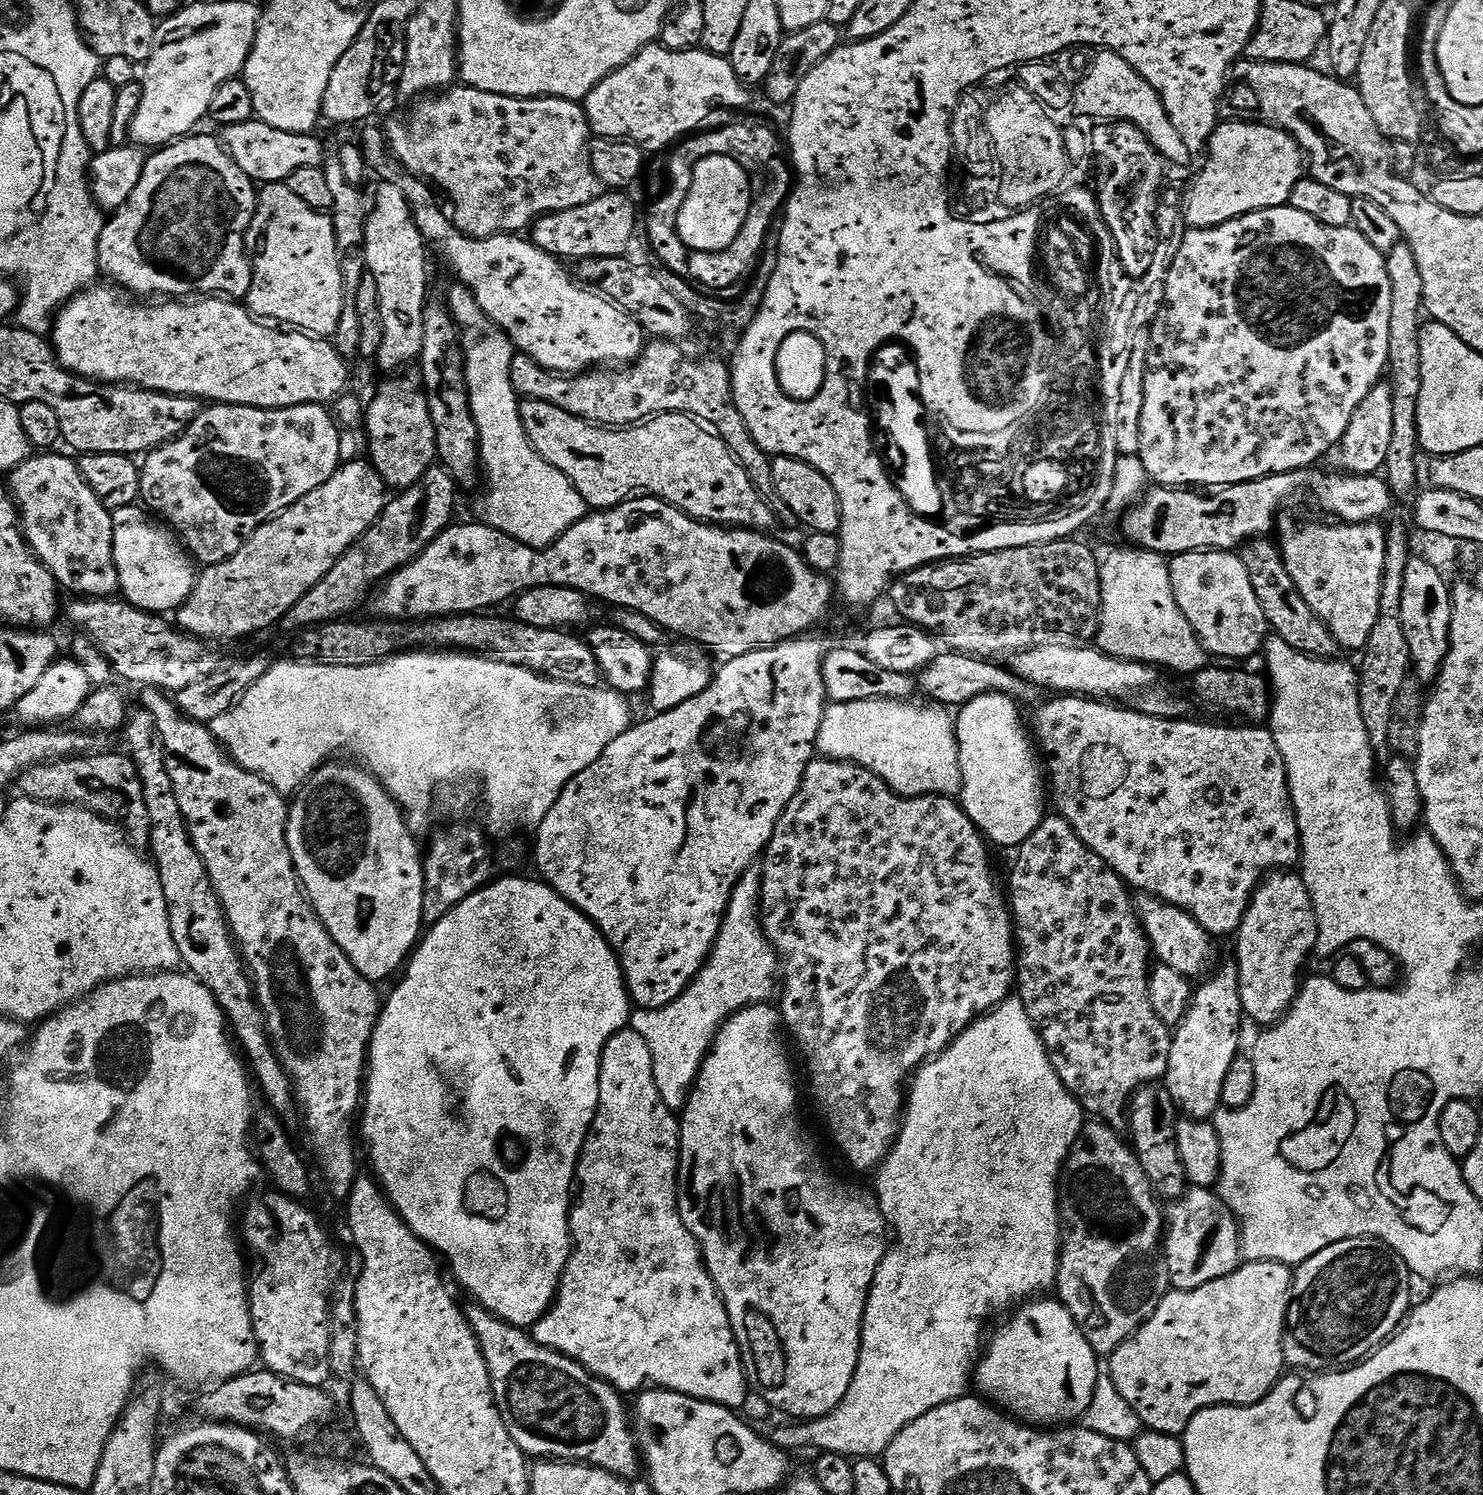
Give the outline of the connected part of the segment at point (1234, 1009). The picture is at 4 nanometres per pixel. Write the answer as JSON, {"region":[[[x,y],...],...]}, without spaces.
{"region":[[[1229,962],[1225,968],[1217,967],[1210,978],[1203,981],[1201,988],[1197,987],[1188,1001],[1188,1009],[1182,1022],[1175,1025],[1170,1046],[1170,1062],[1162,1084],[1167,1088],[1170,1098],[1177,1109],[1187,1119],[1211,1121],[1216,1113],[1221,1111],[1222,1082],[1230,1070],[1230,1062],[1234,1062],[1240,1048],[1240,1020],[1244,1016],[1244,1007],[1240,1001],[1240,983],[1235,963]]]}

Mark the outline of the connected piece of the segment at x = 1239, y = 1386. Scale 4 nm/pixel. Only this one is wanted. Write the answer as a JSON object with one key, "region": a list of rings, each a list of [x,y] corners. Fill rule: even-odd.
{"region":[[[1253,1260],[1241,1263],[1239,1268],[1226,1274],[1226,1278],[1206,1282],[1206,1286],[1198,1286],[1194,1290],[1186,1290],[1185,1292],[1169,1290],[1166,1293],[1158,1310],[1154,1310],[1151,1318],[1130,1339],[1122,1342],[1122,1346],[1118,1346],[1118,1350],[1114,1350],[1106,1360],[1106,1370],[1111,1374],[1114,1386],[1118,1386],[1118,1394],[1122,1394],[1122,1398],[1126,1398],[1126,1402],[1130,1402],[1130,1406],[1134,1406],[1134,1414],[1138,1414],[1141,1425],[1147,1431],[1161,1432],[1164,1436],[1180,1438],[1188,1429],[1188,1423],[1192,1421],[1194,1414],[1198,1414],[1202,1410],[1218,1408],[1221,1404],[1233,1406],[1256,1404],[1272,1393],[1273,1386],[1280,1383],[1282,1373],[1286,1368],[1284,1363],[1284,1330],[1288,1319],[1288,1302],[1292,1294],[1293,1275],[1293,1269],[1287,1264],[1270,1262],[1269,1260]]]}

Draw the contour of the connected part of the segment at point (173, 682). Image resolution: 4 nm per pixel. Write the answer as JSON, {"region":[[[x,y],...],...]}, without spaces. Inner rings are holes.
{"region":[[[123,598],[73,600],[76,601],[68,608],[69,618],[101,650],[117,677],[125,676],[128,680],[148,684],[144,686],[175,694],[204,675],[205,641],[181,630],[171,619],[154,612],[143,612]]]}

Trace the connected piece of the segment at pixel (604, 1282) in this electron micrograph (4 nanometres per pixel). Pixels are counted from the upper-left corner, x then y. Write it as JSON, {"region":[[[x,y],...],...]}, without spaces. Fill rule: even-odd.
{"region":[[[631,1026],[621,1027],[620,1031],[613,1032],[612,1037],[604,1041],[604,1049],[602,1050],[602,1062],[600,1063],[600,1097],[598,1098],[598,1110],[596,1117],[592,1123],[592,1129],[588,1132],[587,1138],[584,1139],[584,1148],[580,1151],[580,1160],[576,1164],[576,1179],[574,1181],[574,1195],[570,1200],[570,1211],[568,1214],[568,1224],[572,1227],[572,1256],[568,1260],[568,1264],[564,1267],[564,1273],[560,1279],[560,1288],[556,1292],[556,1299],[548,1313],[543,1316],[538,1323],[533,1324],[530,1329],[532,1339],[539,1342],[541,1348],[549,1348],[555,1352],[561,1352],[562,1355],[577,1360],[586,1371],[597,1376],[599,1380],[604,1380],[607,1384],[612,1385],[617,1392],[621,1394],[639,1393],[641,1390],[647,1389],[649,1386],[655,1386],[660,1390],[669,1392],[677,1392],[678,1394],[686,1394],[695,1400],[705,1400],[711,1404],[720,1404],[723,1408],[740,1410],[740,1407],[748,1400],[748,1388],[750,1392],[750,1381],[747,1372],[744,1371],[744,1359],[740,1356],[740,1347],[736,1341],[736,1335],[732,1329],[732,1323],[728,1317],[728,1311],[724,1305],[724,1299],[720,1296],[716,1283],[712,1281],[712,1276],[708,1273],[708,1267],[704,1265],[704,1254],[700,1247],[700,1243],[694,1238],[694,1234],[684,1225],[680,1217],[680,1204],[676,1200],[678,1191],[678,1173],[680,1171],[680,1122],[677,1113],[672,1112],[666,1106],[666,1102],[662,1102],[662,1094],[658,1094],[656,1083],[654,1082],[654,1070],[652,1069],[652,1059],[650,1058],[650,1046],[646,1046],[646,1038],[642,1038],[642,1034],[638,1034]]]}

